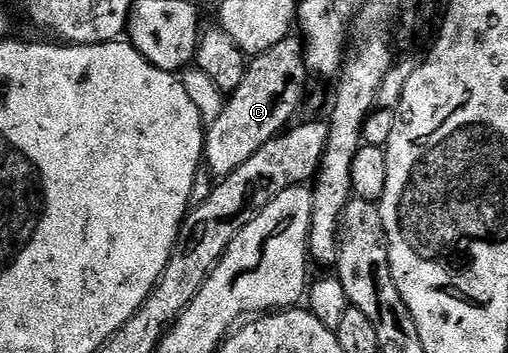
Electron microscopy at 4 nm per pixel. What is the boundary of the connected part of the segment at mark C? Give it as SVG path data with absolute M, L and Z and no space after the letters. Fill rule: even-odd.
M294 35L285 37L283 41L276 43L276 47L257 54L247 64L246 74L240 85L236 87L234 93L225 98L220 115L216 115L216 119L209 122L204 133L206 148L204 161L215 178L221 179L231 173L237 165L244 164L253 153L260 151L260 147L268 144L273 137L277 137L295 120L294 112L301 107L302 96L306 93L306 77L308 78L308 70L304 46Z

